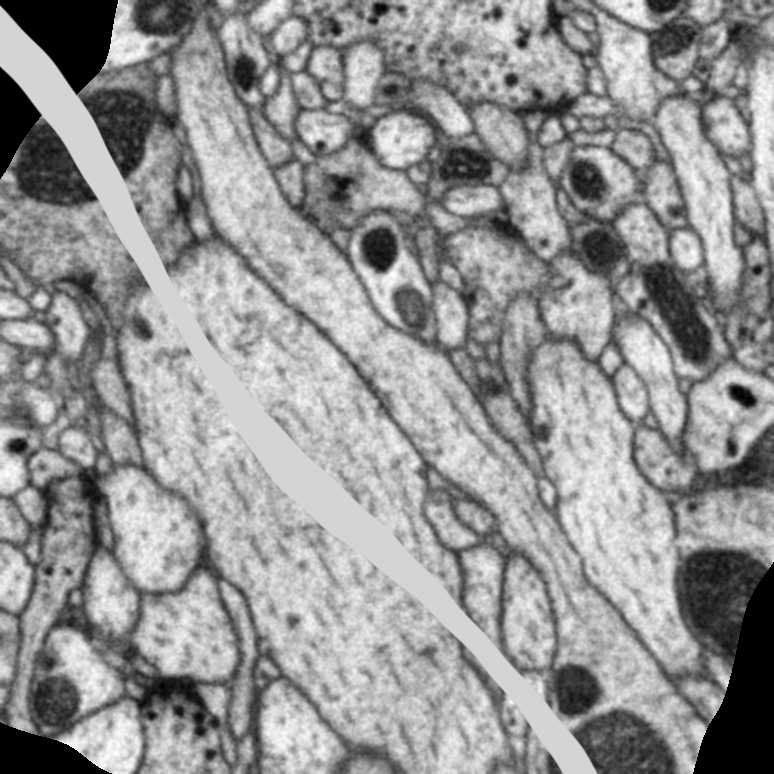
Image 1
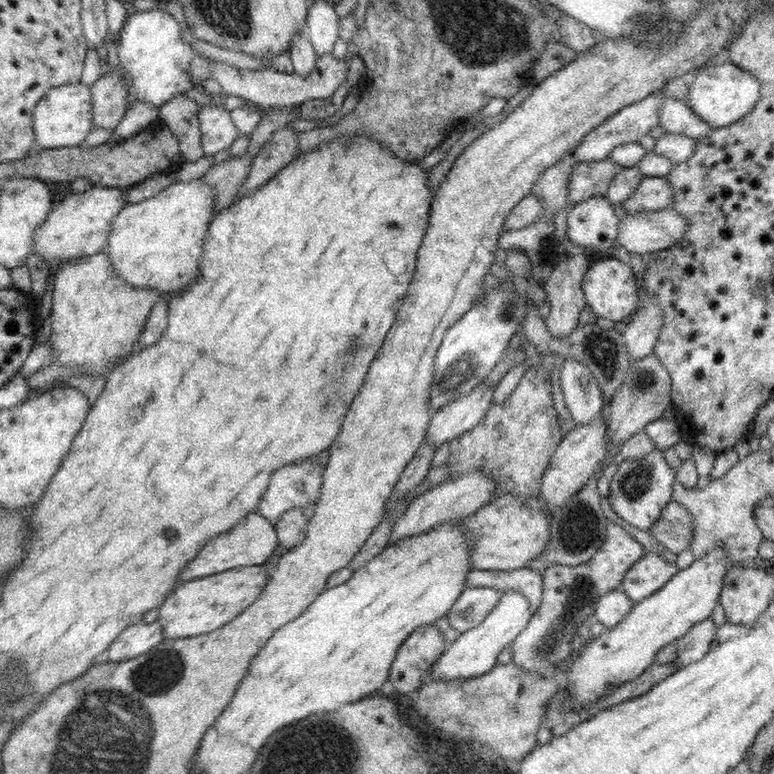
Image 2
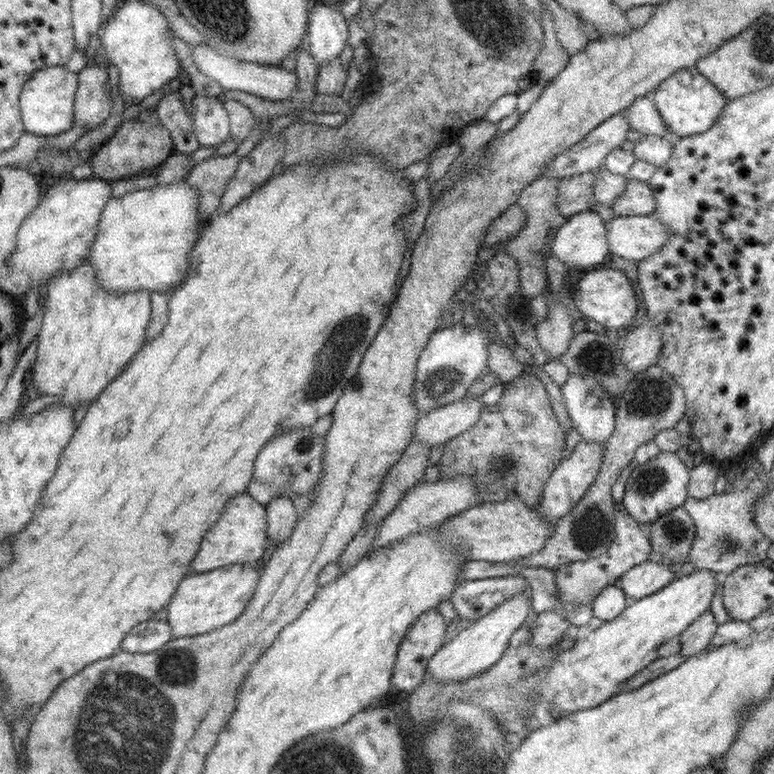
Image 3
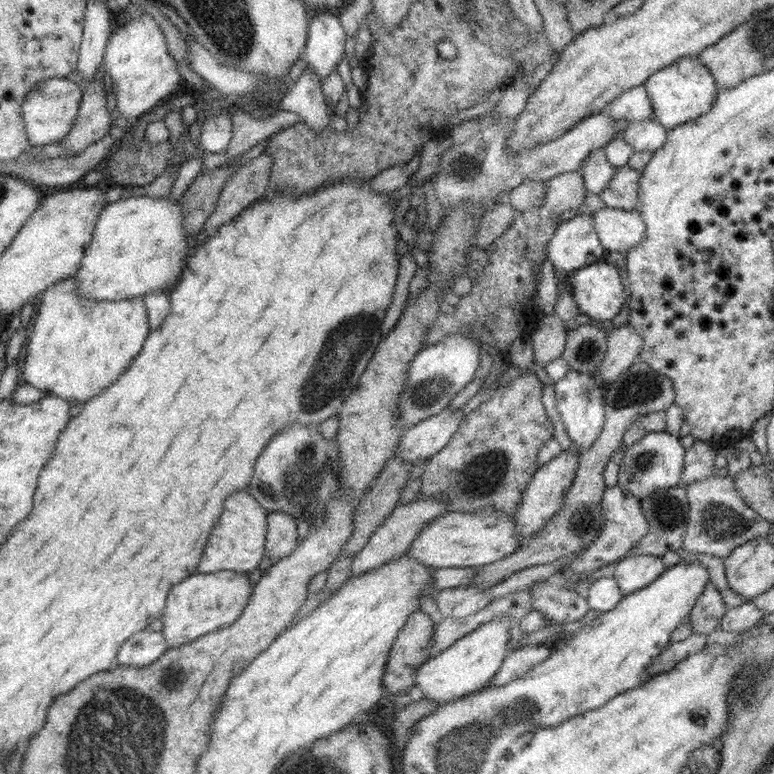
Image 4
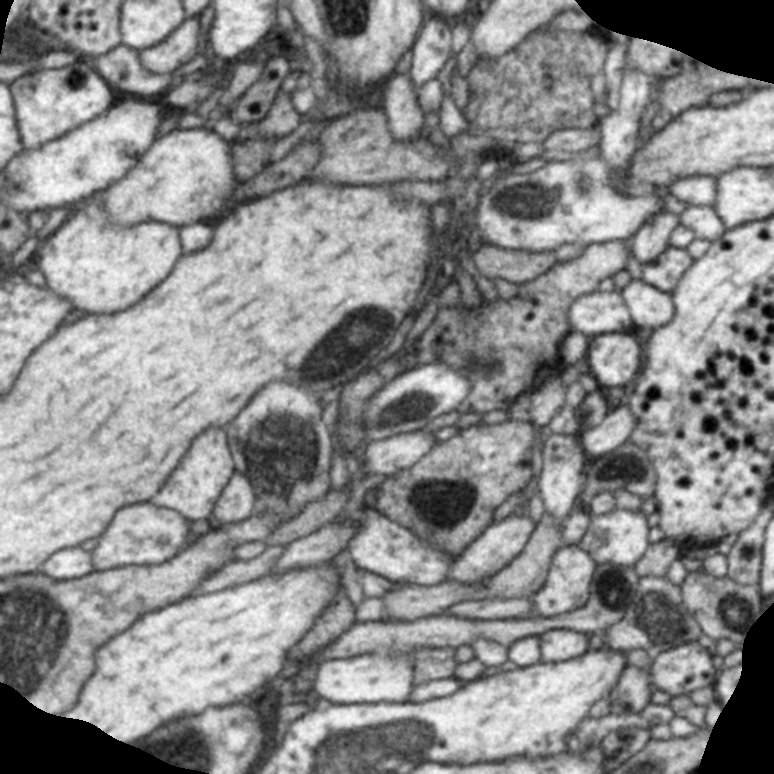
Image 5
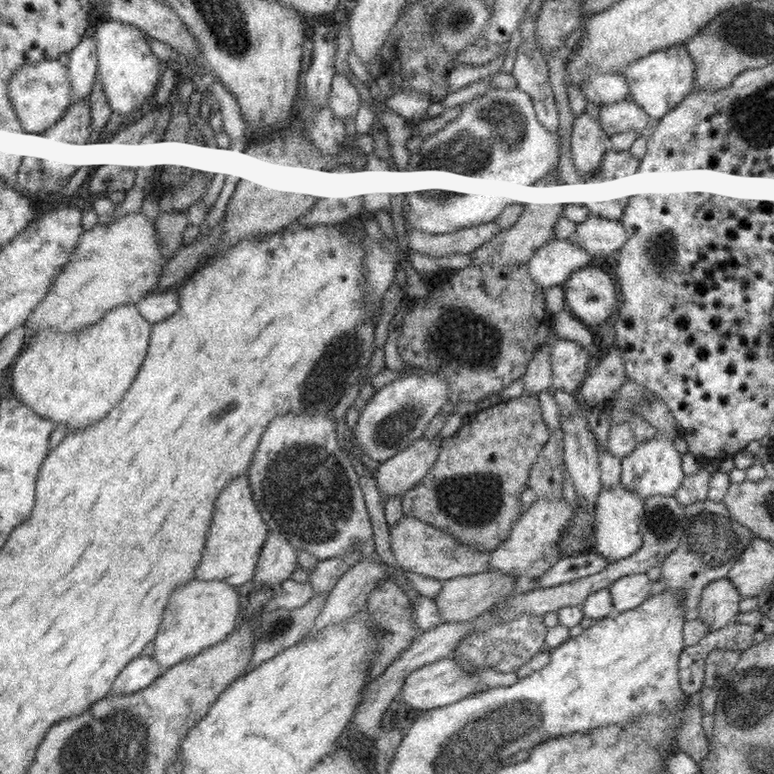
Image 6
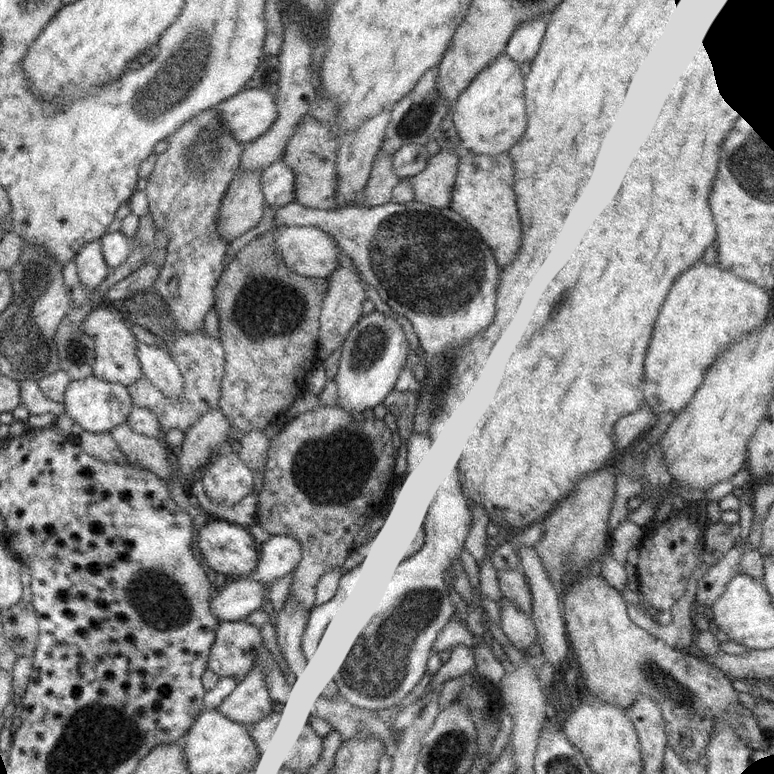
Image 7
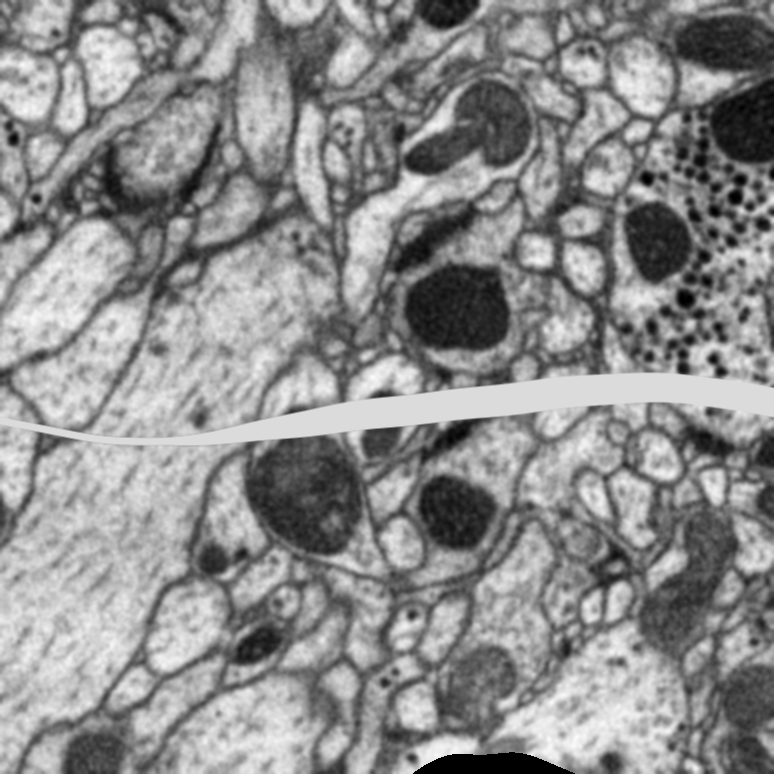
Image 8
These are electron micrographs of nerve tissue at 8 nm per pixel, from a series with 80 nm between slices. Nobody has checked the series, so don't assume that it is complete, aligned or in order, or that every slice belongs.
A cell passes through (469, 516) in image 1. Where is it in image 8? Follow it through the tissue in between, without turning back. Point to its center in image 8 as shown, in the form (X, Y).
(276, 568)

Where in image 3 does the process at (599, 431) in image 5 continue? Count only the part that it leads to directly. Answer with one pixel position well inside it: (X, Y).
(639, 349)

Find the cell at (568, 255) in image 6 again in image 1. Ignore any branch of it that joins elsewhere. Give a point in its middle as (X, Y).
(324, 132)

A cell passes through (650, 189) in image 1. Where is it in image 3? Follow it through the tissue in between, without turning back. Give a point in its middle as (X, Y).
(650, 577)

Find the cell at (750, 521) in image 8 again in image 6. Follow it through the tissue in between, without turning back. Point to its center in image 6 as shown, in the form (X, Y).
(758, 568)

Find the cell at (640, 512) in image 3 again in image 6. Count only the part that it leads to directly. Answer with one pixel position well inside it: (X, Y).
(654, 469)

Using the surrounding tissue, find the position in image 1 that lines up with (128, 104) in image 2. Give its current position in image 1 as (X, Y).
(18, 513)

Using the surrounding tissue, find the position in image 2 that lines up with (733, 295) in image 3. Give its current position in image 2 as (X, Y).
(724, 289)

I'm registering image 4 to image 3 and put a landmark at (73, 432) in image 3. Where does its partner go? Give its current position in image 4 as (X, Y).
(74, 419)

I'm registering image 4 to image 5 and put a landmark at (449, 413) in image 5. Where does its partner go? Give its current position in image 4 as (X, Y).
(454, 392)

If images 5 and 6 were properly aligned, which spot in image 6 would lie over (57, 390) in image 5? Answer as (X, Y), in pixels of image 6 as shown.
(74, 507)

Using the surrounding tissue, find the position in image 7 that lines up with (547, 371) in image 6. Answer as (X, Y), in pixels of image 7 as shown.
(244, 467)

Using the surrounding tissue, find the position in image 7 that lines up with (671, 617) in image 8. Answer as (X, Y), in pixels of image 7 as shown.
(39, 259)

